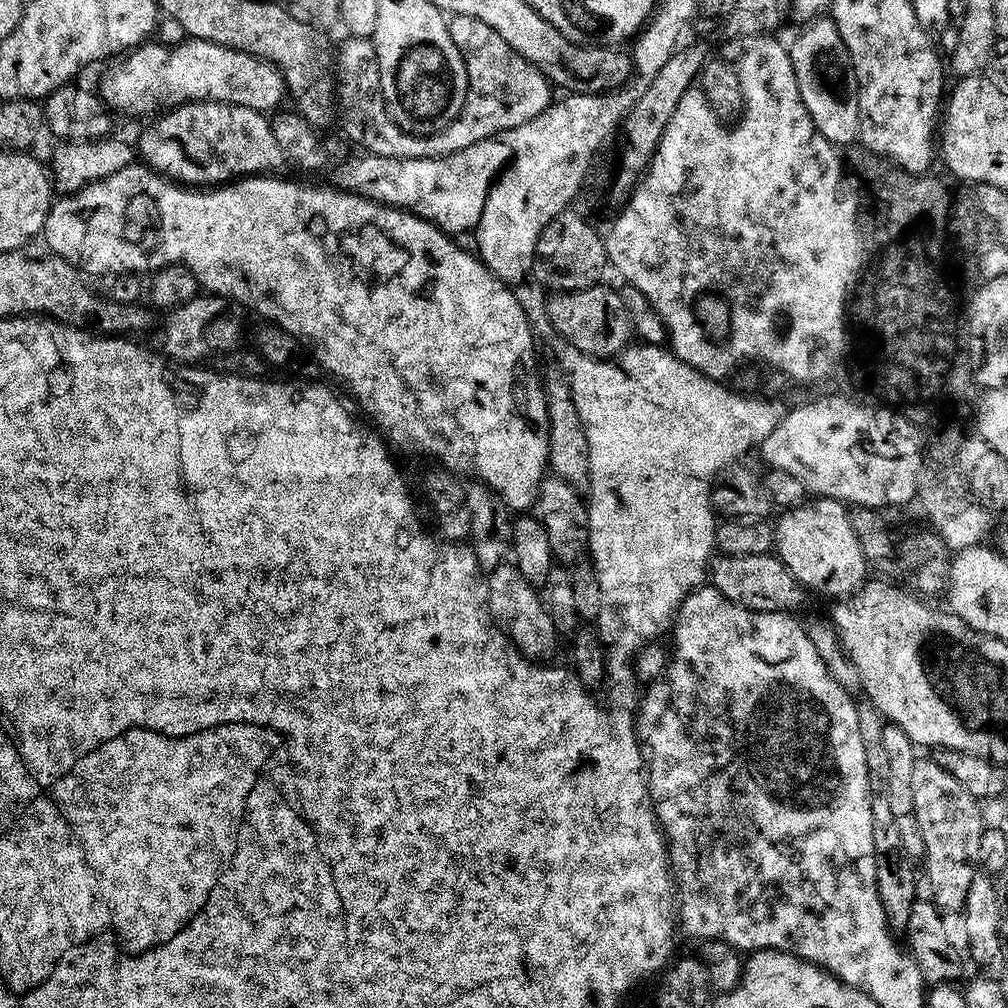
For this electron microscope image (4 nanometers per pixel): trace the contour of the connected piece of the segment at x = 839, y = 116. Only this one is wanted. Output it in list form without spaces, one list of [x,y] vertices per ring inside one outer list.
[[[817,18],[801,28],[804,29],[788,48],[788,56],[792,59],[802,102],[814,126],[833,146],[851,145],[860,135],[860,115],[856,75],[846,42],[842,42],[842,34],[838,34],[838,26],[830,18]]]

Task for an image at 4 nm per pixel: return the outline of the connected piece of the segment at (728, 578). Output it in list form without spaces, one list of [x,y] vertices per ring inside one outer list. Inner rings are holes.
[[[775,554],[766,556],[721,556],[717,555],[710,564],[710,584],[711,587],[717,588],[724,597],[730,602],[742,605],[743,608],[749,608],[755,612],[786,612],[795,613],[795,608],[800,608],[804,604],[804,595],[806,589],[800,584],[794,574],[790,574],[790,570],[780,557]]]

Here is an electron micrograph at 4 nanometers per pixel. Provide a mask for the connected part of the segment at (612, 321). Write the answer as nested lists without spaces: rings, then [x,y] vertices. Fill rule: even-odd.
[[[599,283],[588,289],[576,291],[557,291],[549,295],[546,300],[548,322],[553,329],[557,328],[559,335],[568,340],[582,354],[594,356],[597,360],[606,360],[619,357],[625,348],[629,347],[634,340],[632,317],[628,314],[628,307],[624,305],[624,297],[619,291],[607,288],[607,283]]]

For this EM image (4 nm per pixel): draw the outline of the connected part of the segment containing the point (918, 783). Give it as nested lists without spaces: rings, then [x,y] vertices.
[[[917,758],[914,762],[910,787],[914,793],[914,818],[918,822],[918,830],[922,834],[924,843],[922,876],[928,882],[927,891],[941,911],[963,913],[970,882],[973,881],[974,874],[981,863],[979,846],[986,829],[984,816],[980,813],[981,805],[976,797],[970,794],[970,790],[966,790],[966,786],[962,786],[962,782],[958,782],[958,778],[954,778],[954,774],[950,774],[945,768],[938,766],[938,762],[934,758],[928,758],[928,760]]]

